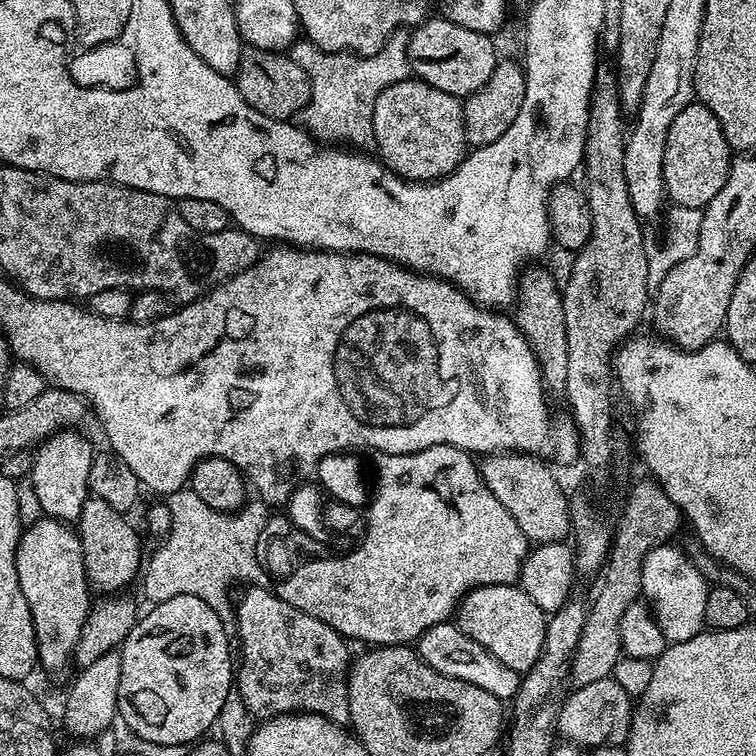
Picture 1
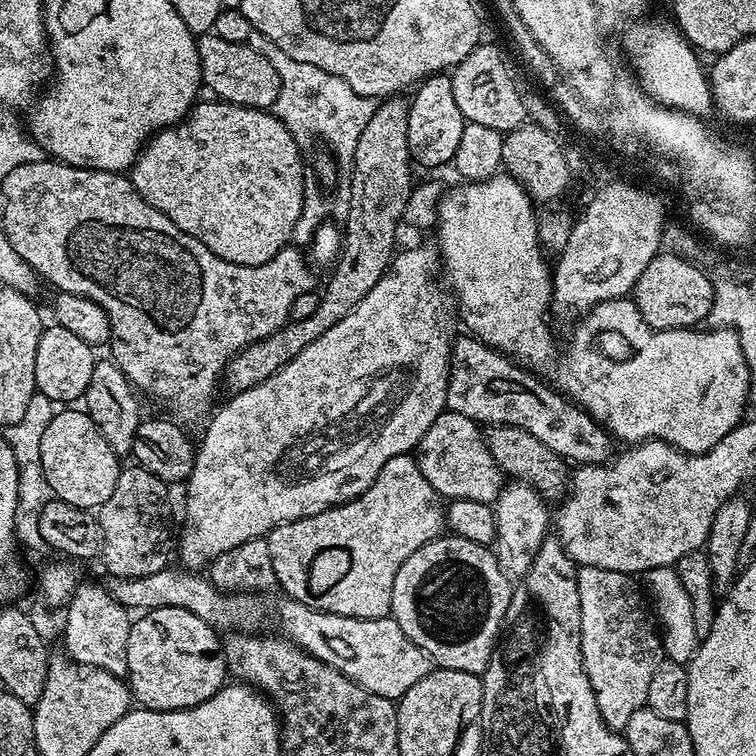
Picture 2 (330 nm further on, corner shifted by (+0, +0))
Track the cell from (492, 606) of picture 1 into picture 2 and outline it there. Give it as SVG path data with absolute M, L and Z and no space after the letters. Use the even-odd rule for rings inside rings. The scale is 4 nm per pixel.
M442 534L432 540L422 550L414 550L398 578L394 578L392 591L391 619L398 622L402 634L410 638L439 667L450 670L466 670L480 676L494 659L492 651L496 648L496 635L504 624L504 615L512 604L513 581L500 569L495 551L487 544L470 542L455 534Z

